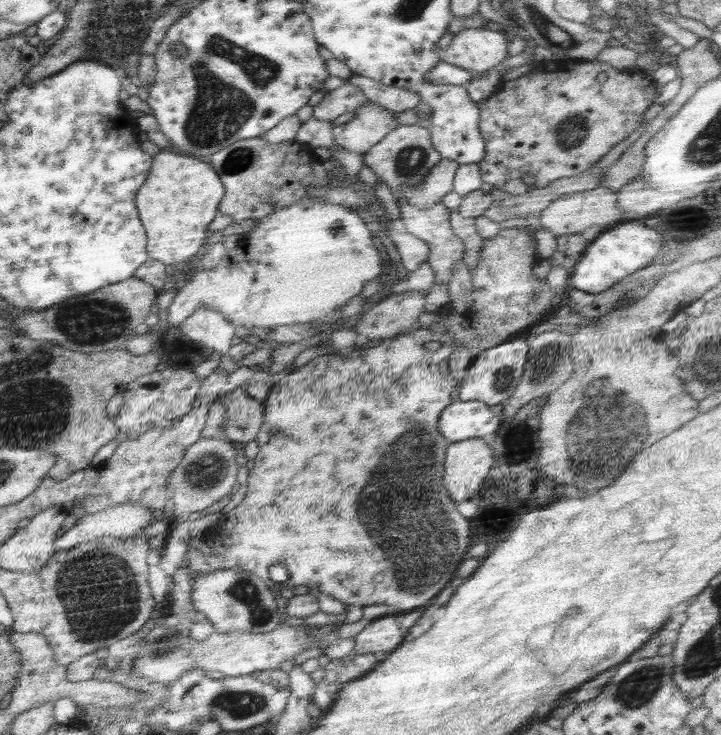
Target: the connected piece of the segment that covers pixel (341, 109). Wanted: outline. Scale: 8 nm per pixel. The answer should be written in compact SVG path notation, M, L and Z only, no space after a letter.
M348 80L345 81L340 88L325 92L321 102L313 107L313 118L332 122L344 113L356 111L364 104L368 104L370 100L362 93L362 90Z

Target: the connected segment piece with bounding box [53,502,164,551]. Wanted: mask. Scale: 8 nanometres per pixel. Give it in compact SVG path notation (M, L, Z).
M136 502L132 504L120 504L120 506L112 506L106 510L100 510L96 514L84 516L77 521L67 532L62 531L54 540L54 547L57 551L66 550L68 548L80 547L94 538L100 538L102 534L112 534L116 538L126 540L128 536L134 536L136 532L145 528L150 521L156 523L162 520L164 514L160 514L160 518L156 518L148 508L138 506Z

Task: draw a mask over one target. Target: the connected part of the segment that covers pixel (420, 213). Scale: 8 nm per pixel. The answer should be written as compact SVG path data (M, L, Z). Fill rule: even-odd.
M397 199L400 207L400 218L404 222L406 230L416 236L417 239L424 240L430 246L427 263L434 271L434 286L442 287L450 281L452 275L452 265L463 259L464 244L454 234L452 225L450 225L450 213L442 203L432 205L428 209L417 210L416 207L408 203L408 199Z

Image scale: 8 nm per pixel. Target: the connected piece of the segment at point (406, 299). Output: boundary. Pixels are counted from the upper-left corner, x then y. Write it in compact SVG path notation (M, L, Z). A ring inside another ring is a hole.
M397 289L395 293L378 302L370 311L366 311L353 329L361 340L383 340L403 336L410 331L411 324L418 320L420 313L424 312L426 294L427 292L416 292L416 290Z

